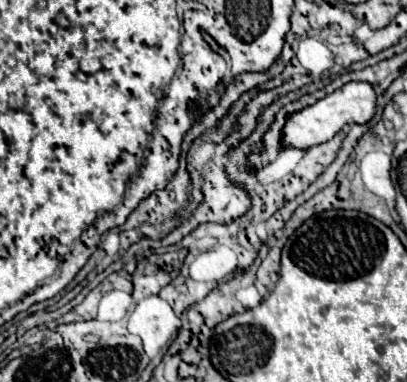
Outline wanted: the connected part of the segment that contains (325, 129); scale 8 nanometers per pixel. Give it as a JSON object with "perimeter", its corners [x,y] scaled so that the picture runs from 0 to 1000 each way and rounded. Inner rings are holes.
{"perimeter":[[[850,217],[840,233],[781,259],[771,275],[747,280],[742,291],[722,291],[703,306],[688,380],[717,390],[762,390],[771,380],[811,369],[850,322],[899,322],[914,312],[924,280],[924,243],[909,217]]]}

